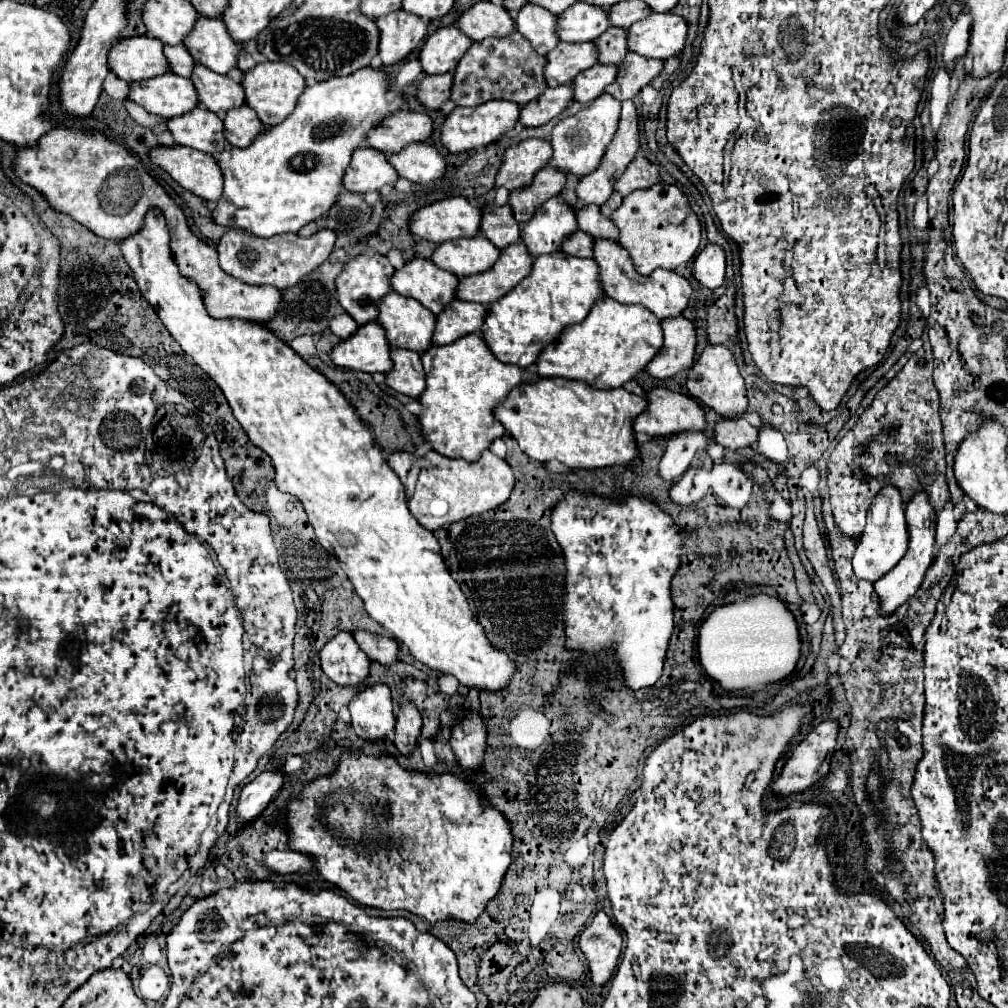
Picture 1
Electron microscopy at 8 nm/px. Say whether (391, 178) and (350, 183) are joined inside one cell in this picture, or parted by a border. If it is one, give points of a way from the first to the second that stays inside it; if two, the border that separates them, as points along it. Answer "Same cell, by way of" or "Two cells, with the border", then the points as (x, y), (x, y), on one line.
Same cell, by way of (370, 172)

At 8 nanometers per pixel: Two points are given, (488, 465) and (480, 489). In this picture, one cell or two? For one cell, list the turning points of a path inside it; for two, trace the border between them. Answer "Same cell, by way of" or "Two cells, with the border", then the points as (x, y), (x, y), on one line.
Same cell, by way of (483, 477)

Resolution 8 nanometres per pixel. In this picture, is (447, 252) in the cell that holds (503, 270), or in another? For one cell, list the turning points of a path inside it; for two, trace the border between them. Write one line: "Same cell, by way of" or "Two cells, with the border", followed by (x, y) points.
Two cells, with the border (460, 279), (465, 276), (479, 275), (487, 272), (487, 270), (492, 270), (501, 257), (501, 250)

